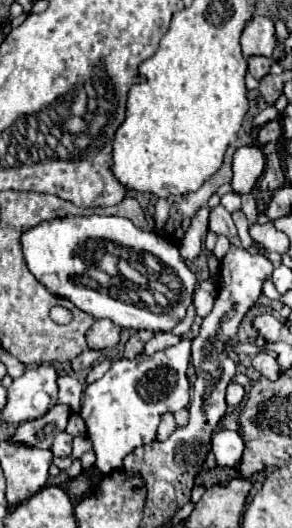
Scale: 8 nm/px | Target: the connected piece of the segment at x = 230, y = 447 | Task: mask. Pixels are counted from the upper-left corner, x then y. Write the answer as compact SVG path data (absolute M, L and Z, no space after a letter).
M219 430L213 434L213 454L217 460L217 466L221 468L233 468L239 464L243 456L243 440L235 430Z

